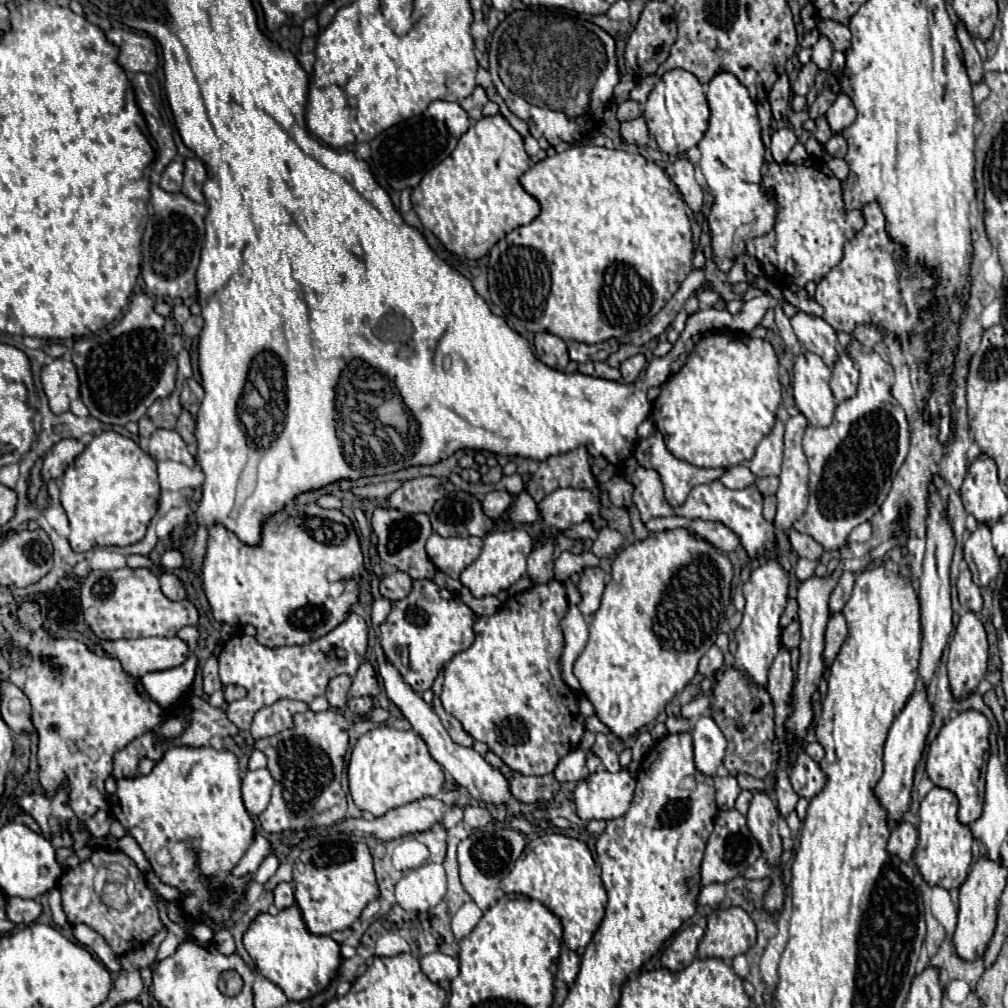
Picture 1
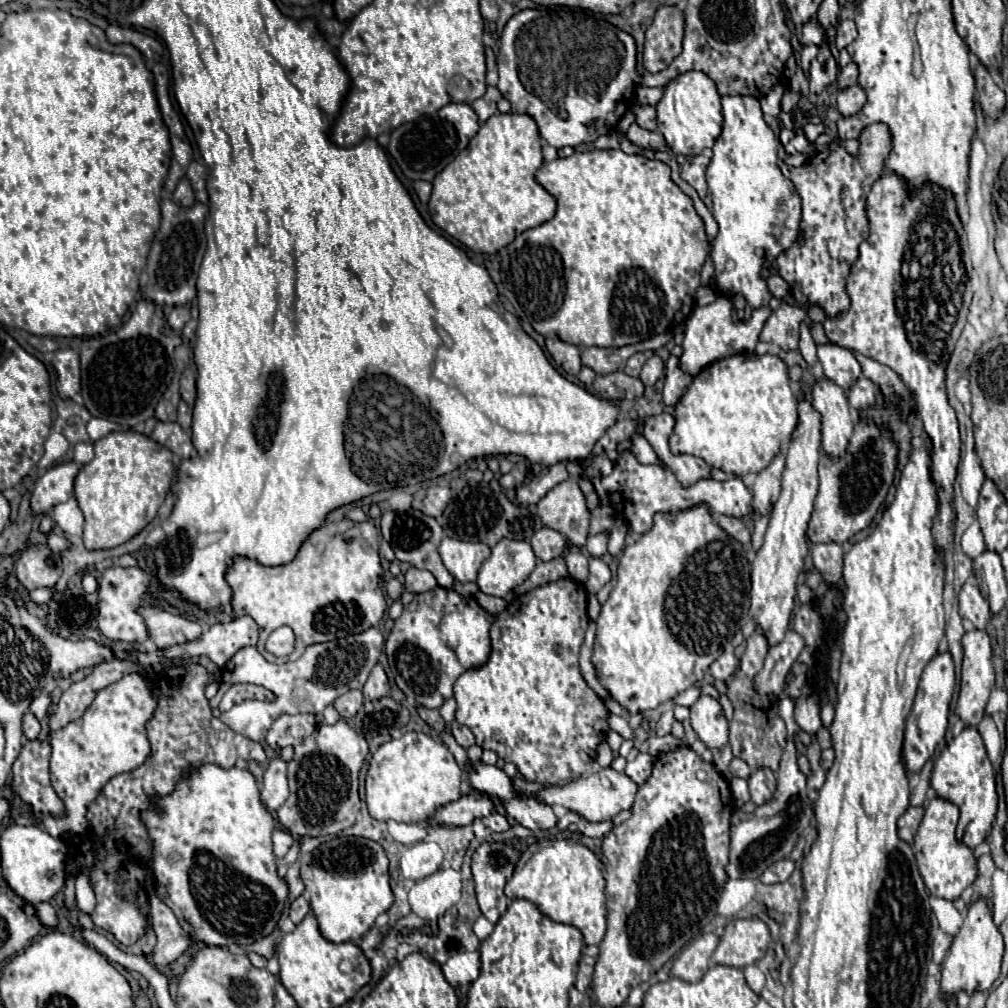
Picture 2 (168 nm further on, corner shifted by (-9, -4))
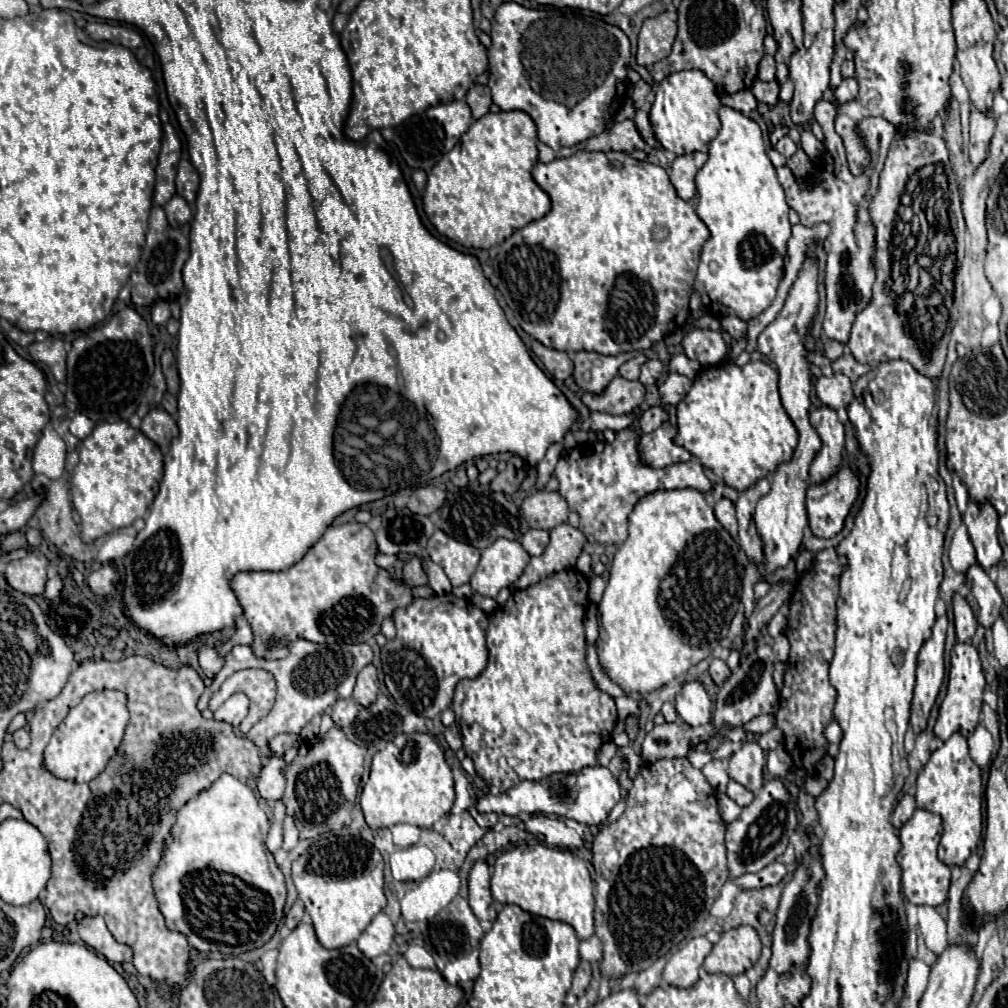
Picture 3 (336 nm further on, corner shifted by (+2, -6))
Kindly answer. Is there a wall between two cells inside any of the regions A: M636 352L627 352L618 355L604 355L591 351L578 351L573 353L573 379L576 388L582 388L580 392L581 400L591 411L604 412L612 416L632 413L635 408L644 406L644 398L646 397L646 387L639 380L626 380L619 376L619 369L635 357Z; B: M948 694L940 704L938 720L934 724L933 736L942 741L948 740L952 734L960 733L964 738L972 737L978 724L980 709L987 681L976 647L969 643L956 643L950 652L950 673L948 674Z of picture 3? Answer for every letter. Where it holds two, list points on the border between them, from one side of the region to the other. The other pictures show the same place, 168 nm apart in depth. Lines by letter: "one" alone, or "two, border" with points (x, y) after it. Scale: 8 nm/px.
A: two, border (618, 376), (601, 393), (594, 394), (587, 391), (582, 393)
B: one

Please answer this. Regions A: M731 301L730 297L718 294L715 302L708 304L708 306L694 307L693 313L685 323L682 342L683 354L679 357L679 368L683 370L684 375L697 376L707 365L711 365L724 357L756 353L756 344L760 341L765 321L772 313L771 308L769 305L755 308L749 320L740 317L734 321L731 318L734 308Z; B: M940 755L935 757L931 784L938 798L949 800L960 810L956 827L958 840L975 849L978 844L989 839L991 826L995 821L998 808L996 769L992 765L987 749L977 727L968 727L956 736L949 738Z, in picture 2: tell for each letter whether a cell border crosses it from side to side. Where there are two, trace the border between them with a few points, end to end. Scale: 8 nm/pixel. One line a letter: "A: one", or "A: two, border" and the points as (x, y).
A: one
B: one

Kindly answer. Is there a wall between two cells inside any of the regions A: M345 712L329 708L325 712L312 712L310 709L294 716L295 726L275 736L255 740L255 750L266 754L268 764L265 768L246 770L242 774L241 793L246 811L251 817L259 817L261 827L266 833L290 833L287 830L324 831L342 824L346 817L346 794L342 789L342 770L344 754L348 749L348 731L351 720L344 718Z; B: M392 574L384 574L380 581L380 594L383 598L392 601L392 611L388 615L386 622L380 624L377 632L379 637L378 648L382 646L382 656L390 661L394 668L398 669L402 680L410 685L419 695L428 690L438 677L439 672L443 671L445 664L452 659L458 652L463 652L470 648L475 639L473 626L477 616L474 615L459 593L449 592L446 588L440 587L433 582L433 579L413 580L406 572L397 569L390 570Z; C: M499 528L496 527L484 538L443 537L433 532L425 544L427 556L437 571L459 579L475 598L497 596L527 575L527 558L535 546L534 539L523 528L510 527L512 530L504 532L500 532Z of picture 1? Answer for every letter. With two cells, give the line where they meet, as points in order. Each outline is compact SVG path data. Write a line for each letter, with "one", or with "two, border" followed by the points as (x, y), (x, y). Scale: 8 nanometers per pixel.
A: two, border (267, 767), (274, 782), (270, 790), (270, 799), (259, 814), (259, 817)
B: two, border (413, 580), (408, 593), (404, 597), (392, 602)
C: two, border (483, 538), (480, 553), (458, 576), (459, 578)

